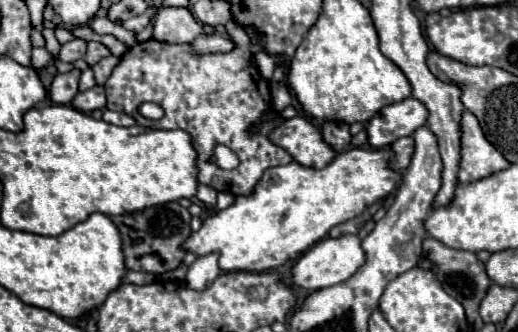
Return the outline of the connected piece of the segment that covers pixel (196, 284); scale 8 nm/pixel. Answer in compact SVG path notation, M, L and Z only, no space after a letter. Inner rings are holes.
M206 254L196 258L186 274L186 284L194 290L204 290L206 286L210 286L218 276L220 276L220 266L218 266L218 254Z

